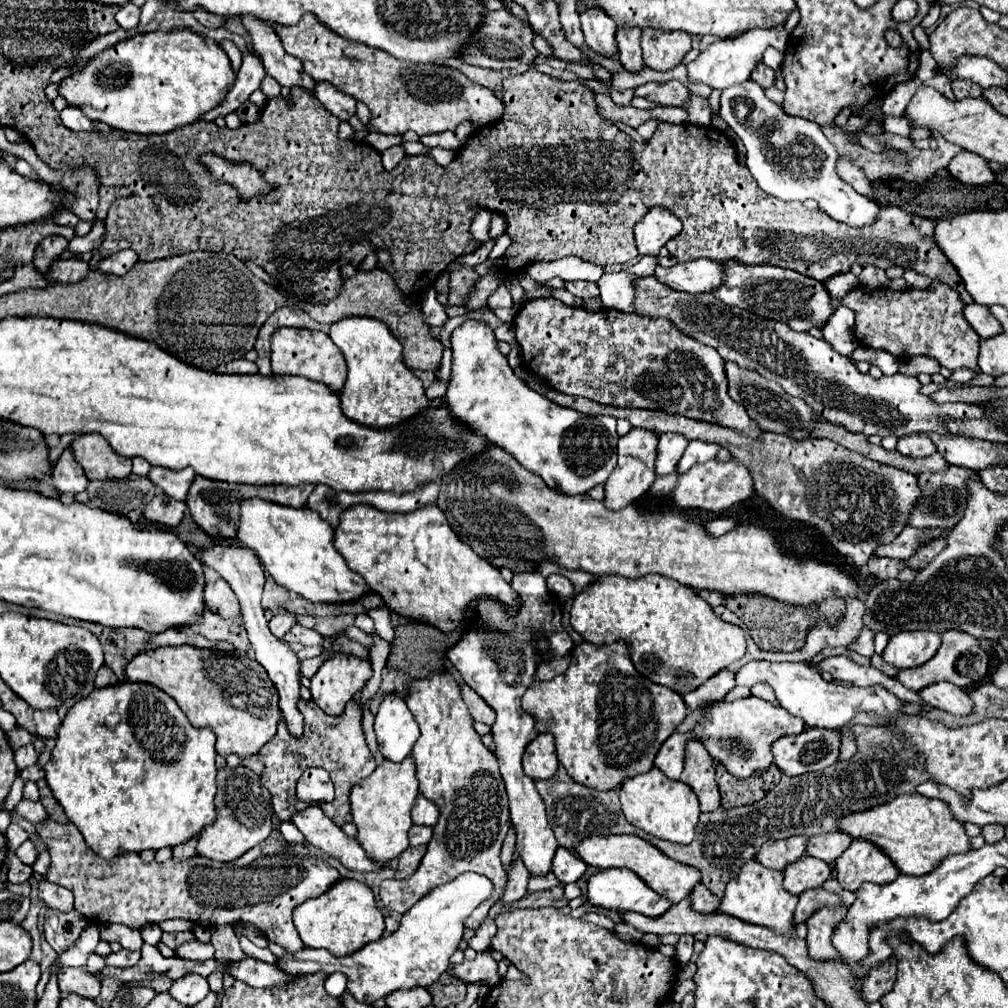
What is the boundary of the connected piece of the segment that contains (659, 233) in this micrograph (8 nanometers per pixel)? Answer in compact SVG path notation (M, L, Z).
M651 208L637 224L635 224L635 242L641 256L651 254L657 256L659 248L667 244L673 236L681 232L681 220L667 212L665 208Z

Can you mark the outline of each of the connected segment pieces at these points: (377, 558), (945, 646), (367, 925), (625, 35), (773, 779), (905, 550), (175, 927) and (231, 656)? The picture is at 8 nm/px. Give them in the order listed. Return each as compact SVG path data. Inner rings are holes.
M357 504L355 508L347 508L347 512L343 512L343 516L339 518L339 526L335 528L333 544L339 550L339 554L345 558L349 568L353 572L361 574L373 592L383 596L389 610L429 622L429 624L441 628L443 632L453 630L461 622L465 608L477 598L495 598L495 600L503 602L507 608L519 604L517 594L501 578L499 570L495 566L491 566L487 560L479 558L467 544L463 544L455 536L455 532L451 532L447 518L435 504L417 508L407 514L381 512L367 504Z
M947 630L941 634L941 648L939 652L927 662L921 664L919 668L909 668L909 670L899 670L897 680L901 684L905 684L905 688L911 690L921 690L933 682L939 680L947 680L951 684L957 684L959 688L967 688L969 684L981 680L989 670L989 654L981 648L979 640L967 632L959 632L959 630Z
M345 878L331 884L331 888L323 892L323 896L305 900L299 908L295 908L293 922L305 946L325 948L339 958L361 950L365 944L373 940L379 940L385 930L383 914L375 904L373 890L363 882L345 880Z
M617 26L617 34L615 34L615 42L621 54L621 64L629 70L629 72L639 72L643 68L643 60L641 60L641 46L639 46L639 36L641 30L639 28L619 28Z
M715 764L715 766L717 766L717 784L719 784L721 798L723 798L721 800L723 808L751 804L755 800L761 800L765 792L769 792L783 776L781 770L775 764L771 764L767 772L755 772L755 776L747 780L735 780L733 776L729 776L729 772L721 764Z
M907 526L891 544L881 546L875 550L875 556L889 556L889 558L901 558L907 560L911 558L923 544L925 538L935 538L941 536L943 530L939 528L931 528L931 530L919 530L919 528L911 528Z
M165 920L159 924L159 928L163 932L171 932L171 934L177 934L177 932L185 932L185 930L193 930L193 922L189 920Z
M183 644L161 646L157 650L137 654L125 666L125 676L129 682L151 682L153 686L161 688L179 704L193 726L211 728L217 734L215 749L221 756L239 754L247 758L259 752L259 748L275 736L277 722L281 718L277 704L279 696L267 672L259 668L255 680L245 680L247 670L253 670L251 674L255 674L257 666L257 660L249 660L245 652L207 650Z

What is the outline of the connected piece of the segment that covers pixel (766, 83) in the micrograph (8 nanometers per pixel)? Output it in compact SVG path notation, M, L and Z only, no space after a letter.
M761 62L761 64L757 64L755 72L751 74L751 80L755 80L757 84L761 84L763 88L773 88L777 78L775 78L775 72L773 72L769 66L765 66L765 64Z

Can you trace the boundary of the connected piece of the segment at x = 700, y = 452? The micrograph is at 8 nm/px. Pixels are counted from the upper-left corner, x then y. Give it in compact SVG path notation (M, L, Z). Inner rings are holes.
M691 440L687 450L685 450L685 454L683 454L683 458L677 464L677 470L687 472L693 464L707 462L707 460L715 458L719 448L721 448L719 444L711 444L711 442L703 442L703 440Z

